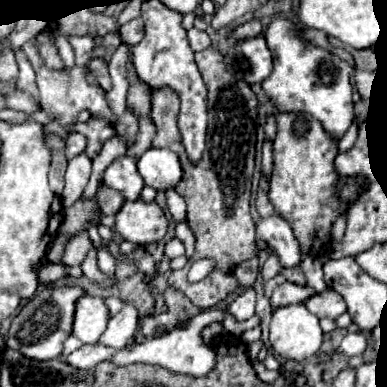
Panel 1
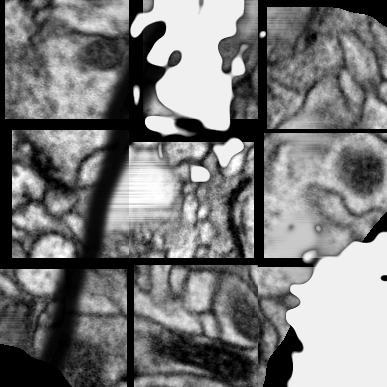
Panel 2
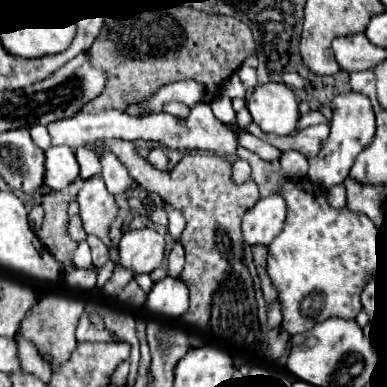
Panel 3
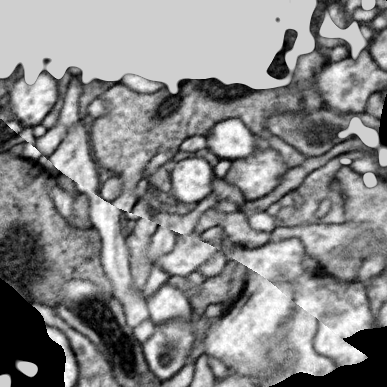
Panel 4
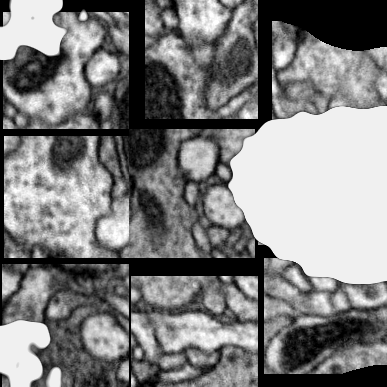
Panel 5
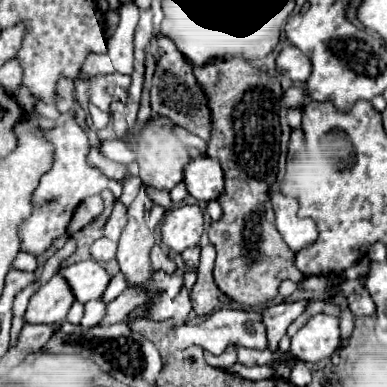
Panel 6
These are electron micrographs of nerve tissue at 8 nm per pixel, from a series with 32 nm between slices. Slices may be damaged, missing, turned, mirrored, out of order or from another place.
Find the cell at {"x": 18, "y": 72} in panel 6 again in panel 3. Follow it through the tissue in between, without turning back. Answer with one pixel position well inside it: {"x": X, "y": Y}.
{"x": 29, "y": 360}

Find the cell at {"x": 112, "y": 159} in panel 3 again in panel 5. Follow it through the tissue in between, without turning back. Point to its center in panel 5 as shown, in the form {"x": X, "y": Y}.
{"x": 248, "y": 281}

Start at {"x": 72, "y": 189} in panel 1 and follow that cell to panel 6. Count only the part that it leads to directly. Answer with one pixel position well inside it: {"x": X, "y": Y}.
{"x": 117, "y": 151}

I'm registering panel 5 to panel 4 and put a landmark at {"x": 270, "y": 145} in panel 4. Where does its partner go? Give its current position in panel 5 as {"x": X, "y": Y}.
{"x": 236, "y": 111}

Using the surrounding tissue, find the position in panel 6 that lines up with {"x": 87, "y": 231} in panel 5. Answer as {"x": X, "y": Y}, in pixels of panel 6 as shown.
{"x": 327, "y": 229}

